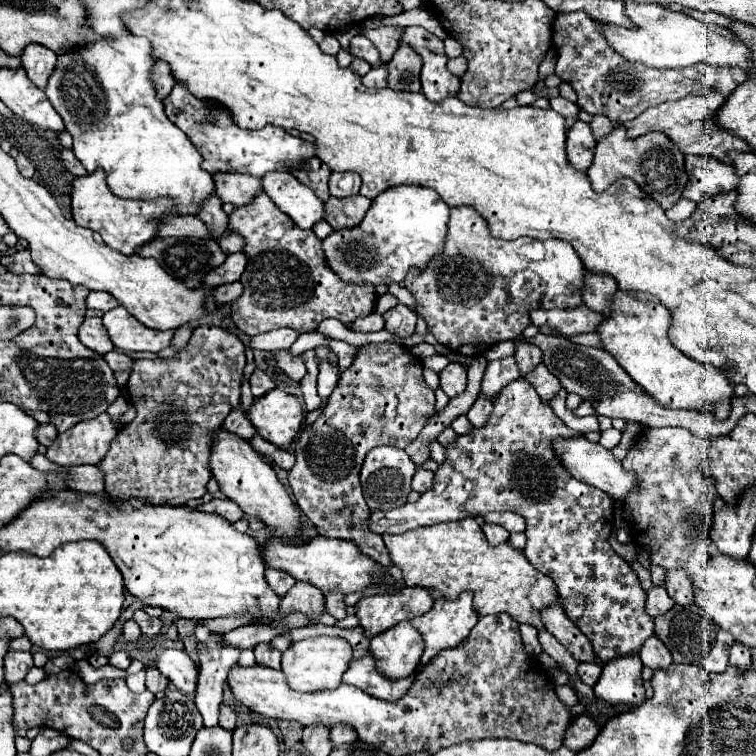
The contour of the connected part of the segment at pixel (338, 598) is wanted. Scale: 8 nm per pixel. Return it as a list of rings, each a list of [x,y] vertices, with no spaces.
[[[327,591],[325,593],[325,603],[327,603],[327,611],[339,621],[347,617],[347,605],[345,605],[345,593],[339,591]]]

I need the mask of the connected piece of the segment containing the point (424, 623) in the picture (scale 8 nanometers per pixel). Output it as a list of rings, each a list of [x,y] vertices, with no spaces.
[[[469,591],[463,593],[457,601],[445,601],[441,595],[435,593],[435,605],[433,605],[433,609],[429,613],[421,615],[421,617],[415,617],[411,621],[411,625],[423,635],[423,641],[425,641],[425,651],[421,655],[419,669],[423,669],[439,651],[459,645],[469,635],[469,631],[475,627],[477,619],[479,619],[479,615],[473,609],[473,595]]]

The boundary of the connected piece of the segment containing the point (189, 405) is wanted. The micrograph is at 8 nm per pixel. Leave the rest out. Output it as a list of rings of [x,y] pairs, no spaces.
[[[203,325],[199,329],[193,331],[191,341],[187,343],[187,347],[179,353],[175,353],[175,357],[171,359],[135,359],[133,369],[131,369],[131,377],[127,383],[127,391],[129,391],[129,399],[131,405],[137,409],[137,417],[133,423],[125,425],[119,435],[113,439],[111,449],[107,453],[107,457],[99,463],[99,469],[105,473],[105,491],[117,499],[129,499],[129,497],[139,497],[139,499],[147,499],[149,503],[159,503],[159,505],[185,505],[189,499],[201,499],[207,493],[207,481],[211,479],[211,471],[209,471],[209,449],[211,449],[211,435],[221,429],[223,419],[237,407],[241,407],[241,393],[239,393],[239,385],[243,379],[243,367],[245,367],[245,345],[231,333],[227,333],[221,327],[211,327],[211,325]]]

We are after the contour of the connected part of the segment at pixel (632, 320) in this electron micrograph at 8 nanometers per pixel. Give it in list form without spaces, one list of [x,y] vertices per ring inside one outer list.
[[[617,291],[611,295],[611,315],[603,319],[597,333],[603,349],[609,351],[631,379],[653,395],[657,403],[681,409],[709,409],[717,419],[727,419],[735,385],[729,383],[725,371],[695,363],[695,359],[675,349],[667,337],[669,325],[671,313],[655,297]]]

